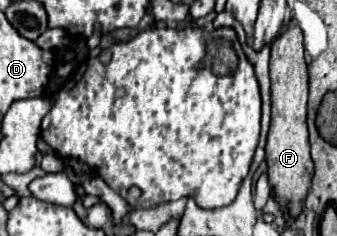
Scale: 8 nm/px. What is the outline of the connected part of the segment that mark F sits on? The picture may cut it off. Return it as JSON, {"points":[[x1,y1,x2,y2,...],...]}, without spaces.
{"points":[[294,18,284,24,284,34,272,42,270,58,271,80,271,123,266,160,268,160,268,178,276,190,276,200,290,216,300,214,300,204,310,190,312,178,312,160,308,146,308,128,306,128,306,102,308,102,308,70,304,60,304,40,302,30]]}

